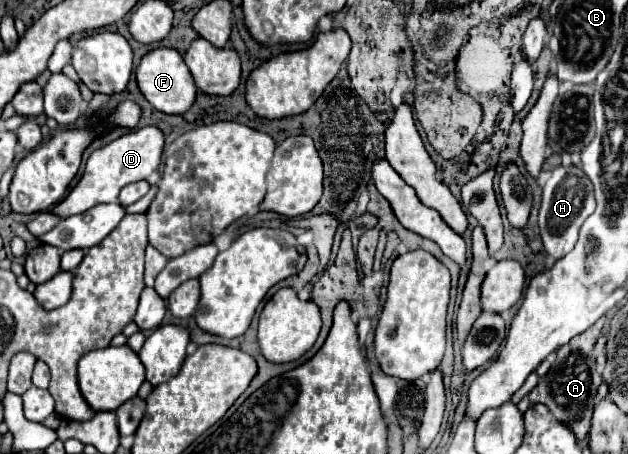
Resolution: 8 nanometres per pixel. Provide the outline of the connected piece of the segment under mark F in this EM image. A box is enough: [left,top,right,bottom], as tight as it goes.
[136,48,198,114]

